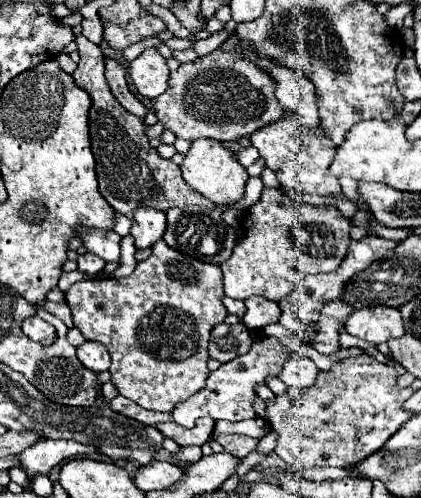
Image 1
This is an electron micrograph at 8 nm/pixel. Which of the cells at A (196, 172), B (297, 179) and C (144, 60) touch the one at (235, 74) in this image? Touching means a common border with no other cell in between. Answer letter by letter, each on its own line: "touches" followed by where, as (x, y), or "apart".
A: touches (207, 137)
B: touches (267, 125)
C: touches (166, 87)

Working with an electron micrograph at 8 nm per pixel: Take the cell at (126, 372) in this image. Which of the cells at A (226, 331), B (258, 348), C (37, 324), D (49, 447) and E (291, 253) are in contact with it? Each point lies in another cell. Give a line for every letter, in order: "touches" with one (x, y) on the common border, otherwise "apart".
A: touches (209, 338)
B: touches (193, 394)
C: apart
D: apart
E: touches (222, 280)

